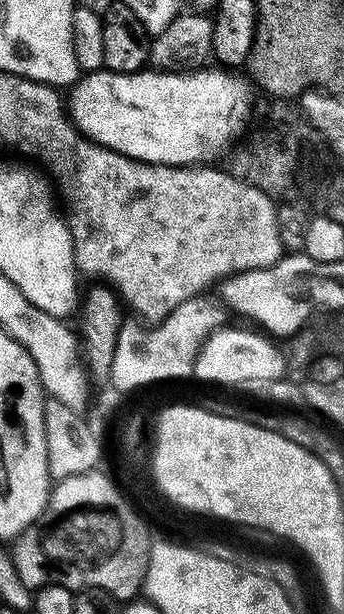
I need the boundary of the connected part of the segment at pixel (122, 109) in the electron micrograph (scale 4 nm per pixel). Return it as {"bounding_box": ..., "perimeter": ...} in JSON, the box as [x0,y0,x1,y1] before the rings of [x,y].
{"bounding_box":[67,69,255,167],"perimeter":[[[102,69],[99,71],[91,71],[82,74],[77,82],[67,91],[67,110],[69,118],[78,131],[87,138],[98,143],[101,147],[111,149],[120,155],[126,155],[128,159],[137,159],[141,163],[152,163],[153,165],[167,165],[168,167],[191,167],[194,165],[205,165],[224,149],[228,143],[233,143],[245,131],[245,126],[249,123],[249,114],[253,111],[253,91],[255,87],[248,78],[242,77],[240,74],[234,73],[229,69],[216,69],[217,71],[205,71],[206,69],[194,69],[192,71],[159,71],[156,69],[148,69],[149,71],[133,71],[137,69],[125,69],[129,71],[109,71],[110,69]]]}

